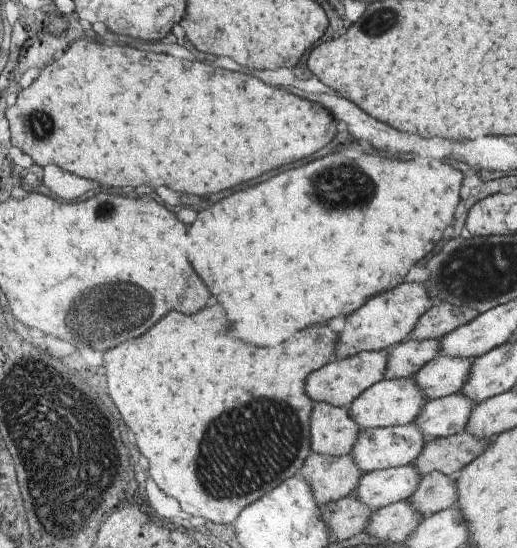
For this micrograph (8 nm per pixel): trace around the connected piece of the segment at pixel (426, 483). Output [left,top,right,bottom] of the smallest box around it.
[408,471,457,517]

